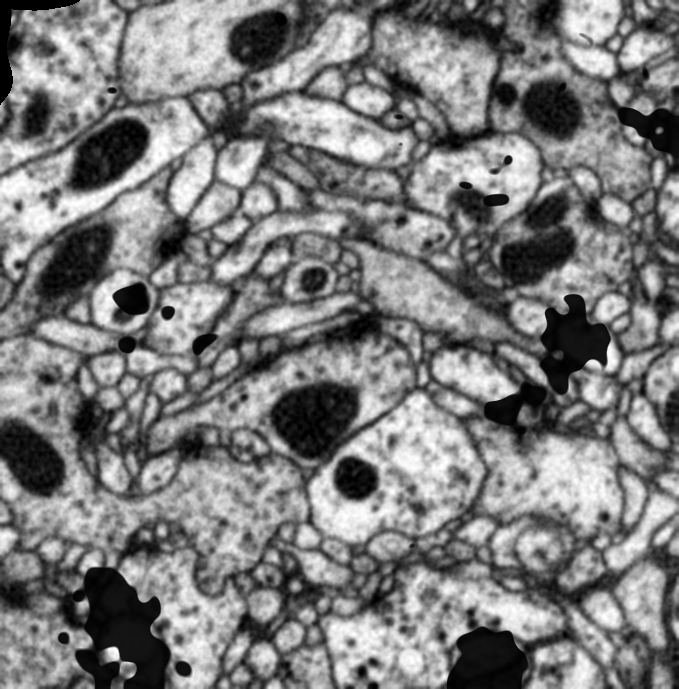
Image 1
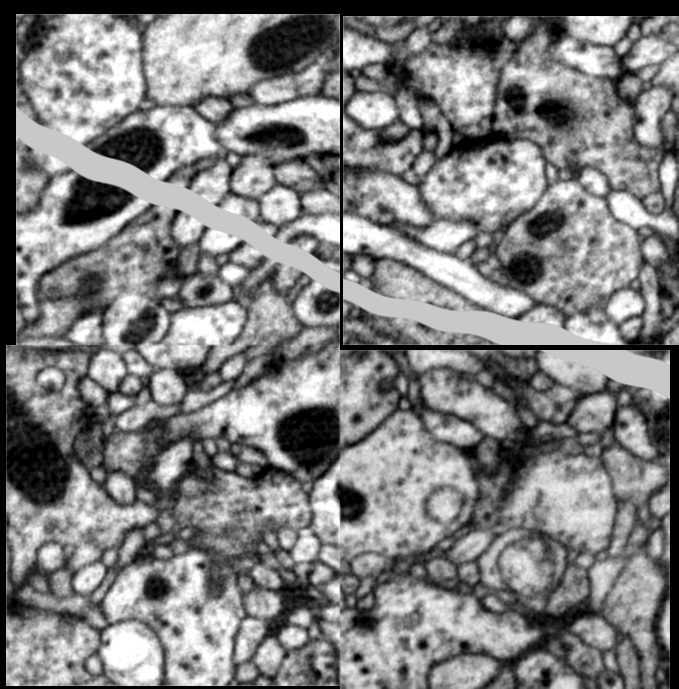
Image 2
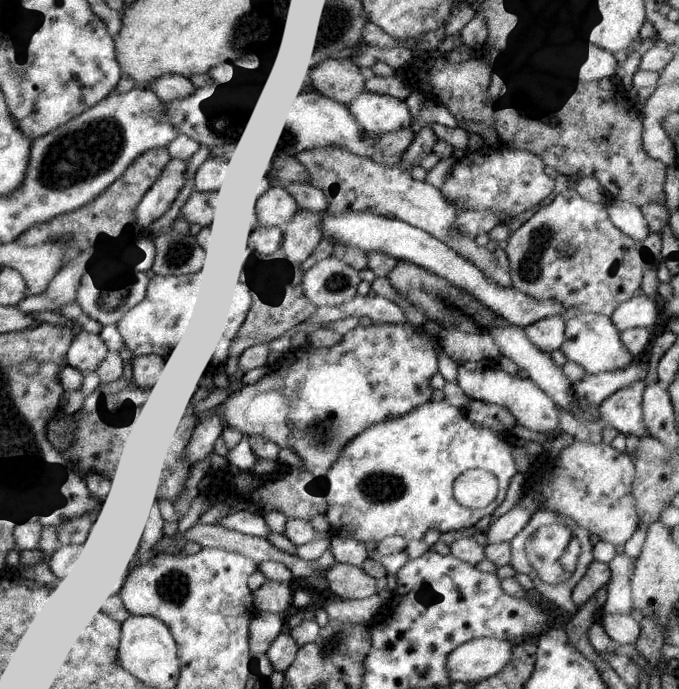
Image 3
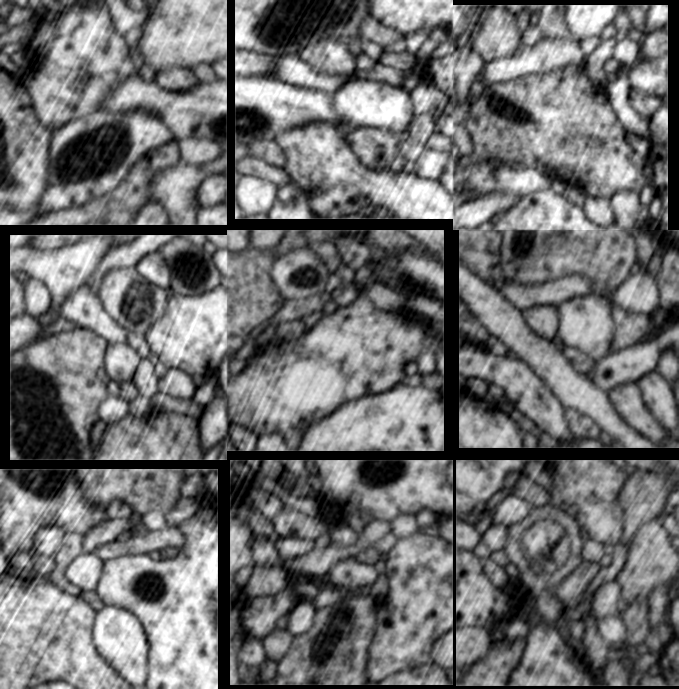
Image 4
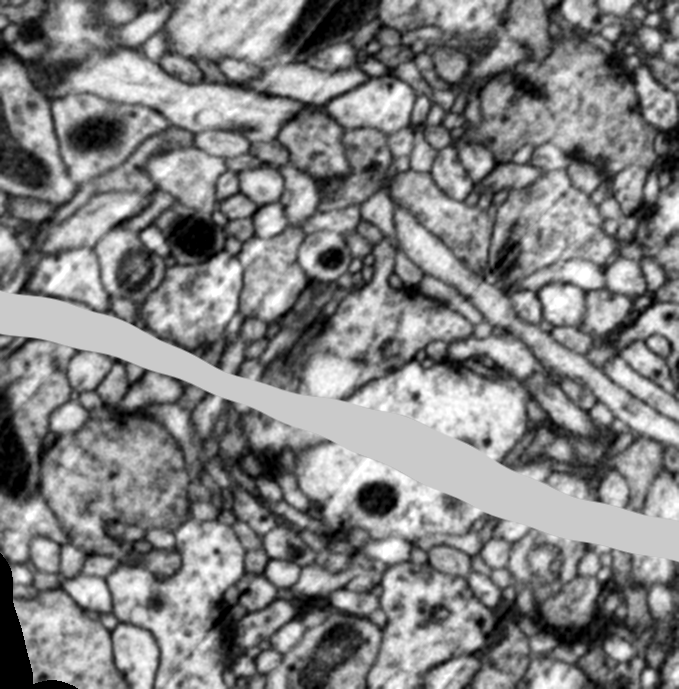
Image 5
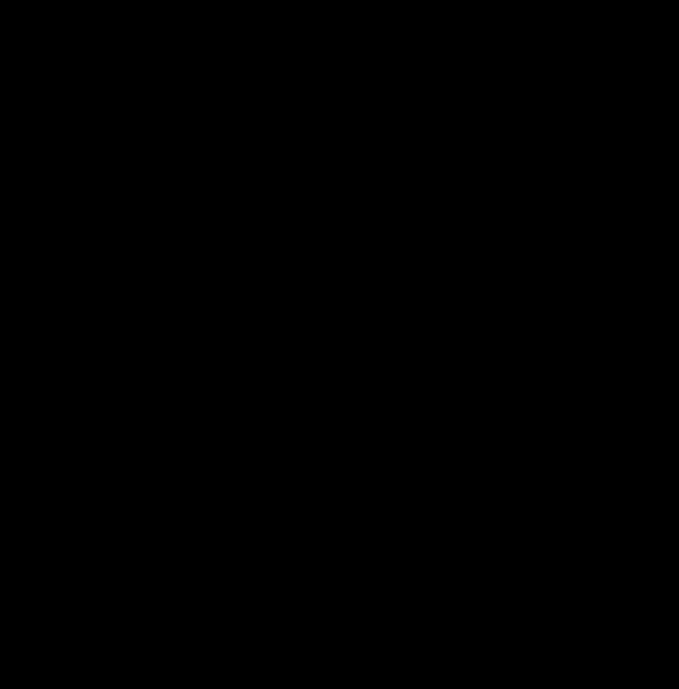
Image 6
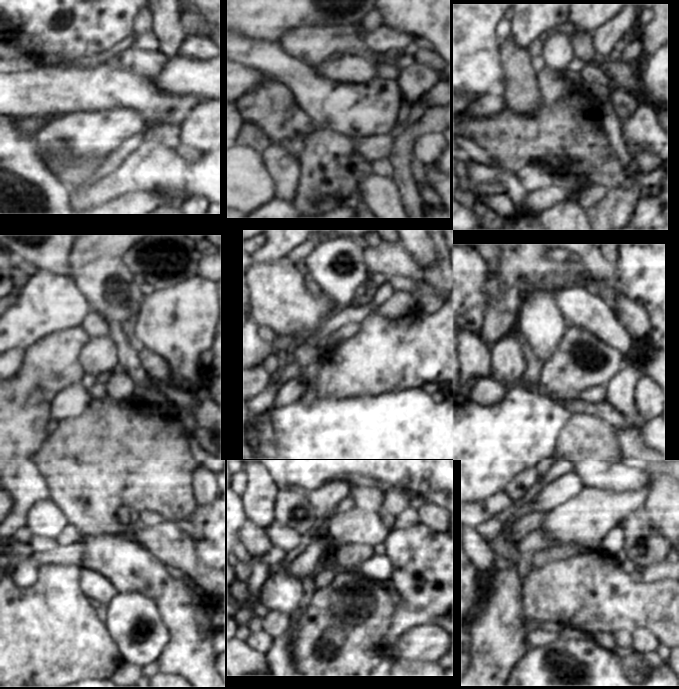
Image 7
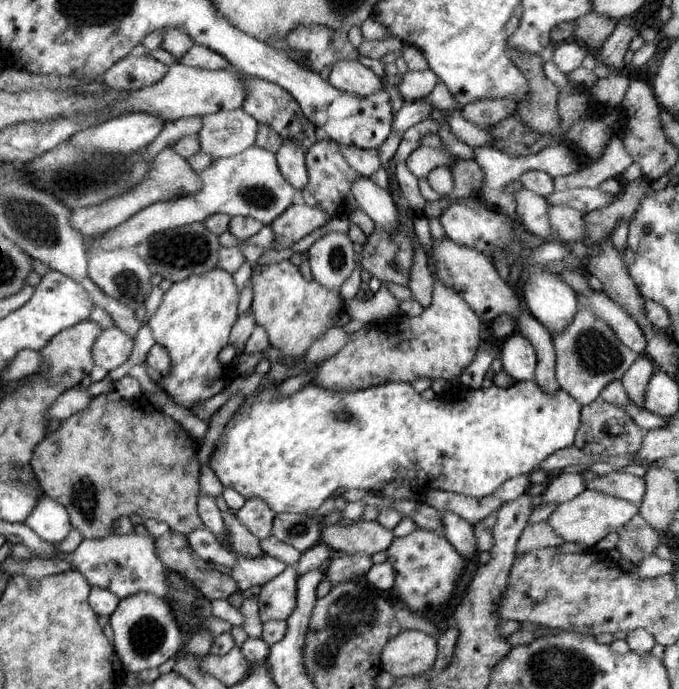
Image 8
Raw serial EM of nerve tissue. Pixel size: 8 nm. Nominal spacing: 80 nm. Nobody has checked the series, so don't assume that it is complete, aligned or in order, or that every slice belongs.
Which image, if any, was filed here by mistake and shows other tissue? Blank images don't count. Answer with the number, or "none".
none

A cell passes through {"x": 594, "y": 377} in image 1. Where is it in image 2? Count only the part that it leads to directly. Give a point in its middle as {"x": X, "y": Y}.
{"x": 594, "y": 414}

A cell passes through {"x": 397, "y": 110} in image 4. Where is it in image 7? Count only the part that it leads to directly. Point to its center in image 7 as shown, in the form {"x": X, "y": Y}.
{"x": 358, "y": 111}

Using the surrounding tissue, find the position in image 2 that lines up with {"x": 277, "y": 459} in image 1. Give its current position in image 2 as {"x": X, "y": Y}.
{"x": 276, "y": 471}

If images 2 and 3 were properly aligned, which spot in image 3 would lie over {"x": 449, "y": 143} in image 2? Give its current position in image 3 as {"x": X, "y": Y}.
{"x": 457, "y": 146}

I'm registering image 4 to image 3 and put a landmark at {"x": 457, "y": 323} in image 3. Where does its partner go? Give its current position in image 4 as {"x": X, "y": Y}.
{"x": 433, "y": 310}

